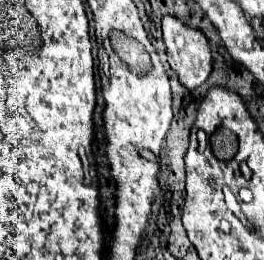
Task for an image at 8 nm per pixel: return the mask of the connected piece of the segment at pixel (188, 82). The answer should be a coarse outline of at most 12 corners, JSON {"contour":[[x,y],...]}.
{"contour":[[163,16],[169,66],[187,90],[209,78],[213,58],[201,30]]}

